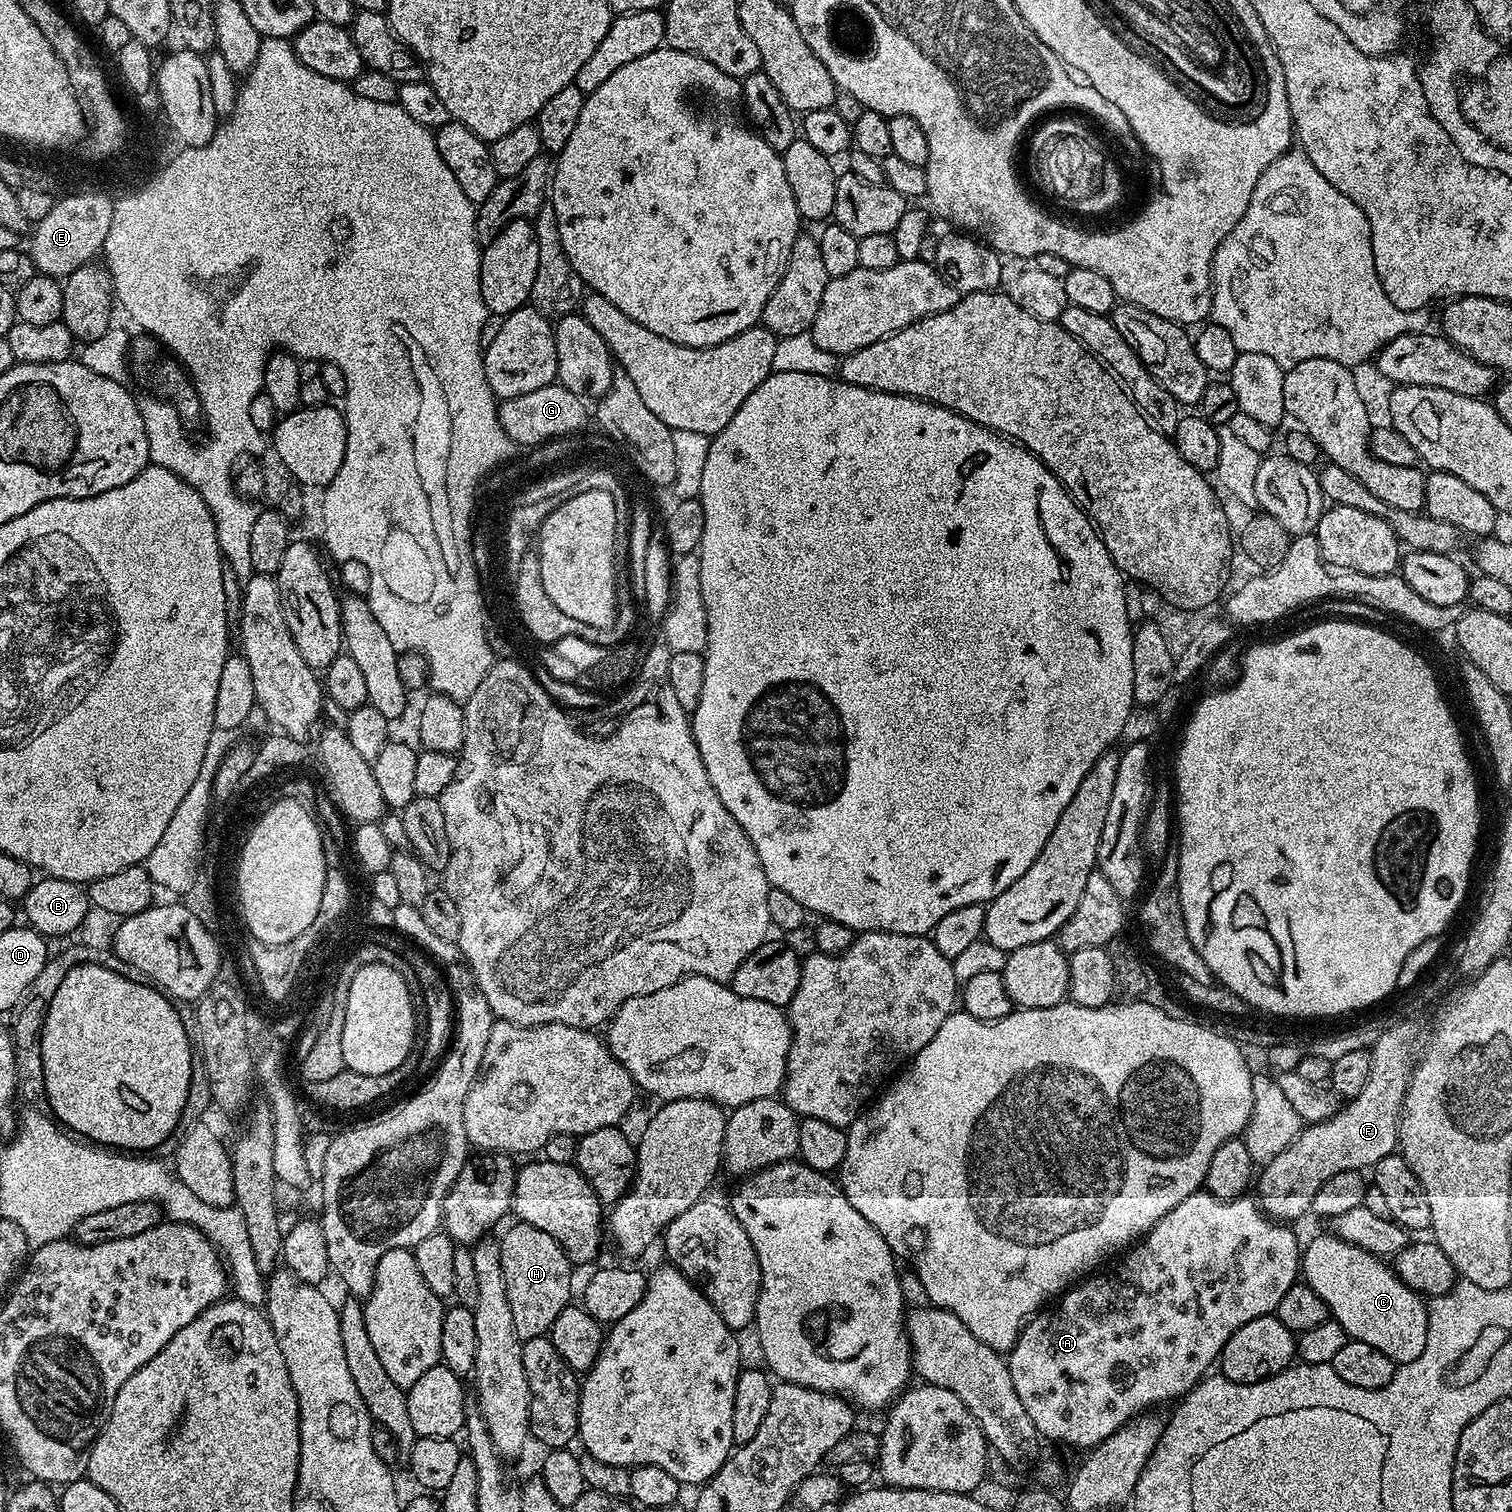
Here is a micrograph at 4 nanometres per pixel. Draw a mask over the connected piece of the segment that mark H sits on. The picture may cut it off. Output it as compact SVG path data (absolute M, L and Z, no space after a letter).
M523 1222L513 1223L513 1228L505 1234L504 1237L499 1237L498 1243L500 1245L500 1261L502 1262L502 1274L506 1280L506 1298L510 1298L510 1314L514 1318L514 1330L518 1334L521 1342L529 1340L530 1338L538 1338L539 1336L548 1336L554 1326L554 1318L558 1318L558 1314L562 1314L564 1308L569 1307L572 1296L572 1271L574 1265L568 1259L562 1246L558 1246L558 1242L554 1242L554 1238L550 1238L550 1234L542 1234L542 1230L538 1230L538 1226L530 1226Z

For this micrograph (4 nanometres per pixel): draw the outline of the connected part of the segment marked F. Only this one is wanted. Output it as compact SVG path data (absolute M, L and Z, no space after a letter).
M1396 1022L1385 1030L1370 1049L1372 1065L1366 1086L1330 1119L1301 1127L1294 1142L1267 1161L1261 1172L1259 1169L1254 1192L1256 1188L1258 1205L1265 1217L1276 1222L1307 1217L1322 1182L1342 1174L1342 1170L1371 1170L1382 1158L1397 1151L1404 1095L1414 1067L1411 1026L1408 1022Z

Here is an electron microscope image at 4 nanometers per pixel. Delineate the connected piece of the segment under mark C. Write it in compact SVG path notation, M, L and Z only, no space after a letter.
M1331 1234L1316 1236L1302 1248L1303 1283L1309 1284L1314 1294L1318 1294L1322 1302L1326 1302L1331 1319L1339 1322L1342 1330L1346 1330L1348 1339L1367 1342L1370 1346L1374 1346L1374 1350L1382 1350L1382 1354L1386 1354L1390 1359L1405 1364L1418 1358L1418 1354L1422 1354L1422 1346L1426 1346L1428 1310L1420 1293L1407 1288L1396 1277L1395 1271L1384 1264L1387 1263L1381 1257Z

